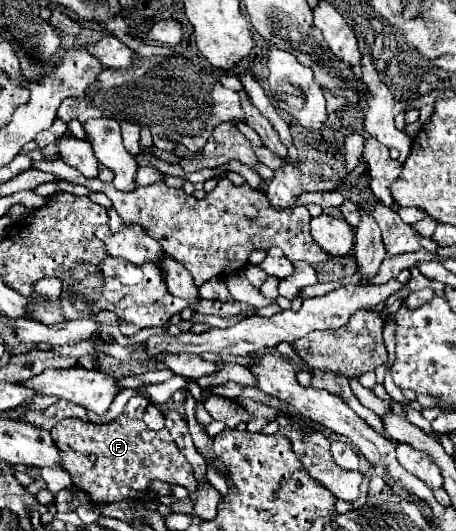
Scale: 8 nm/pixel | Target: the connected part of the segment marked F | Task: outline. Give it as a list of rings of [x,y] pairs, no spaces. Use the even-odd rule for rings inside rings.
[[[125,415],[101,425],[71,417],[59,421],[49,433],[59,449],[61,463],[65,471],[69,471],[73,485],[87,493],[97,505],[135,499],[139,491],[149,489],[153,479],[169,485],[181,485],[189,493],[197,491],[197,479],[193,477],[189,461],[185,461],[185,455],[181,455],[165,427],[151,431],[143,421],[129,419]],[[89,455],[97,457],[95,463],[89,461]]]

